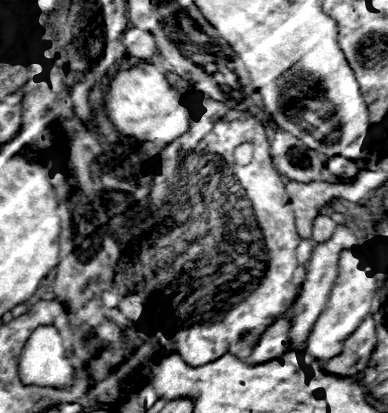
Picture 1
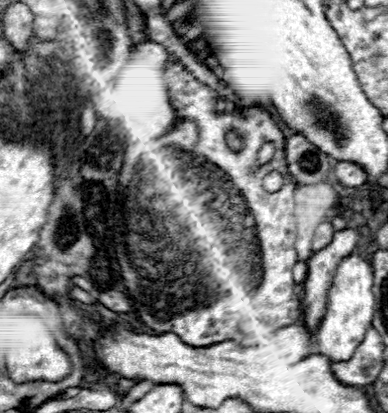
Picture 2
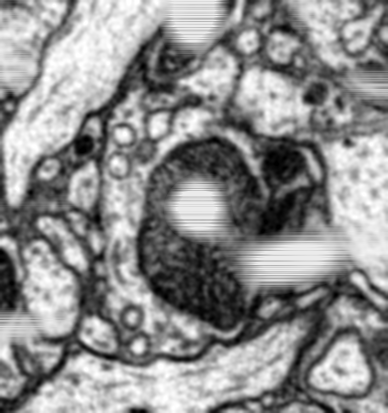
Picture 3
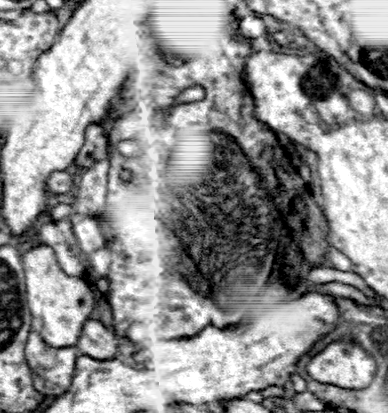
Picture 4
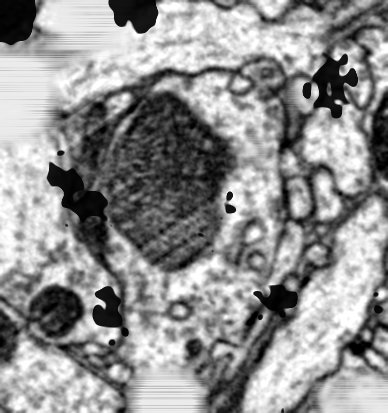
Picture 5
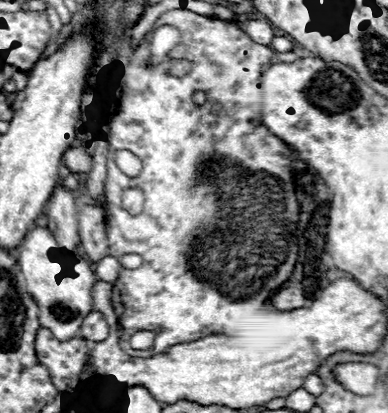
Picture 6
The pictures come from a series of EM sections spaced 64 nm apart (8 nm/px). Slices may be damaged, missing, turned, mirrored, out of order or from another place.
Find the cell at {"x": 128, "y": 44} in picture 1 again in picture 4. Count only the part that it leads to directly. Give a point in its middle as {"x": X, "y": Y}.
{"x": 252, "y": 28}

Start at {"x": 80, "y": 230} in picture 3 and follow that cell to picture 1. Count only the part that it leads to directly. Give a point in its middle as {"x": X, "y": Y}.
{"x": 323, "y": 225}

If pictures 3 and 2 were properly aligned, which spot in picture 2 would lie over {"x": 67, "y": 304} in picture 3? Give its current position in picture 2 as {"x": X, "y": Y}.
{"x": 327, "y": 317}

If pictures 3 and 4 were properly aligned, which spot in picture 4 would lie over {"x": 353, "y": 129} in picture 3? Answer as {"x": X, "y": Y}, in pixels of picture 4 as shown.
{"x": 354, "y": 121}

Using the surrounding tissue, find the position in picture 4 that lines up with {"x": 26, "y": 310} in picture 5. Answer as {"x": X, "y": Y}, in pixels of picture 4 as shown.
{"x": 352, "y": 78}

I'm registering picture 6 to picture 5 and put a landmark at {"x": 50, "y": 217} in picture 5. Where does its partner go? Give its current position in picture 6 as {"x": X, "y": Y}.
{"x": 343, "y": 182}

